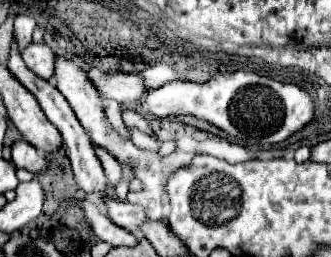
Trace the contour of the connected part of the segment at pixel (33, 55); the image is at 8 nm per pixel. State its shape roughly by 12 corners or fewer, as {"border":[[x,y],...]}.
{"border":[[29,44],[23,60],[39,78],[53,76],[55,54],[47,44]]}

